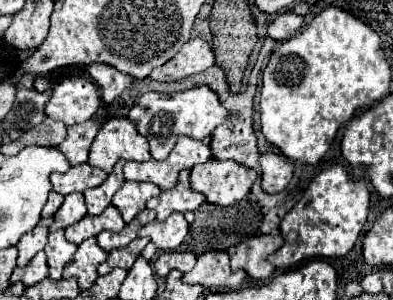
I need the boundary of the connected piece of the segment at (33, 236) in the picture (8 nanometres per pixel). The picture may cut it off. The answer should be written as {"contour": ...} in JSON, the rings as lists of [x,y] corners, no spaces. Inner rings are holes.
{"contour":[[[51,217],[41,219],[33,231],[25,233],[25,235],[19,239],[19,243],[17,243],[17,249],[19,249],[17,265],[19,265],[19,267],[25,267],[39,251],[45,249],[45,245],[47,245],[47,233],[49,233],[49,225],[51,225],[51,223],[53,223]]]}

